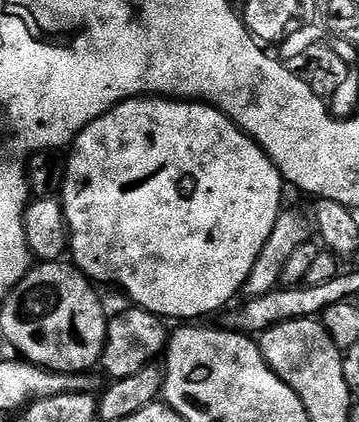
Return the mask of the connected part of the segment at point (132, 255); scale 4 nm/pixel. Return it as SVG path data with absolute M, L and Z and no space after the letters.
M147 94L136 99L126 99L79 131L68 151L66 180L60 192L60 202L66 214L66 223L70 227L68 251L71 256L74 254L73 266L91 281L99 284L115 283L116 286L123 287L134 302L131 304L137 305L143 311L161 315L170 321L201 320L198 319L201 315L210 315L218 310L221 312L227 306L225 303L237 291L241 292L245 288L248 273L252 273L252 265L256 265L256 257L260 257L264 241L272 237L272 229L284 210L282 187L284 188L282 175L273 161L266 156L266 150L217 107L205 101L187 101L181 97L155 97Z

